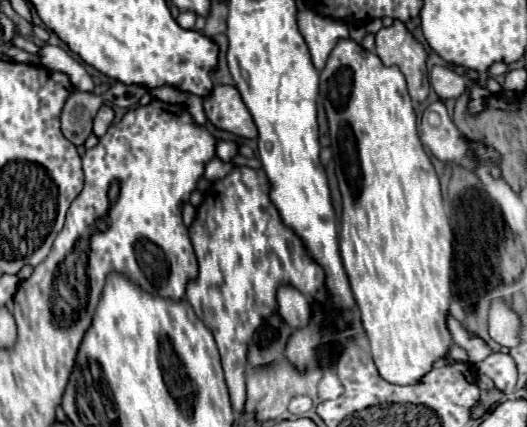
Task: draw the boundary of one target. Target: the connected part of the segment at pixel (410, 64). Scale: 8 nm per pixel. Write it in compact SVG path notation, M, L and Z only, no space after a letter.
M394 19L390 27L382 27L376 33L376 53L384 65L400 67L408 81L408 93L414 99L414 103L420 103L428 97L426 79L428 53L402 21Z

